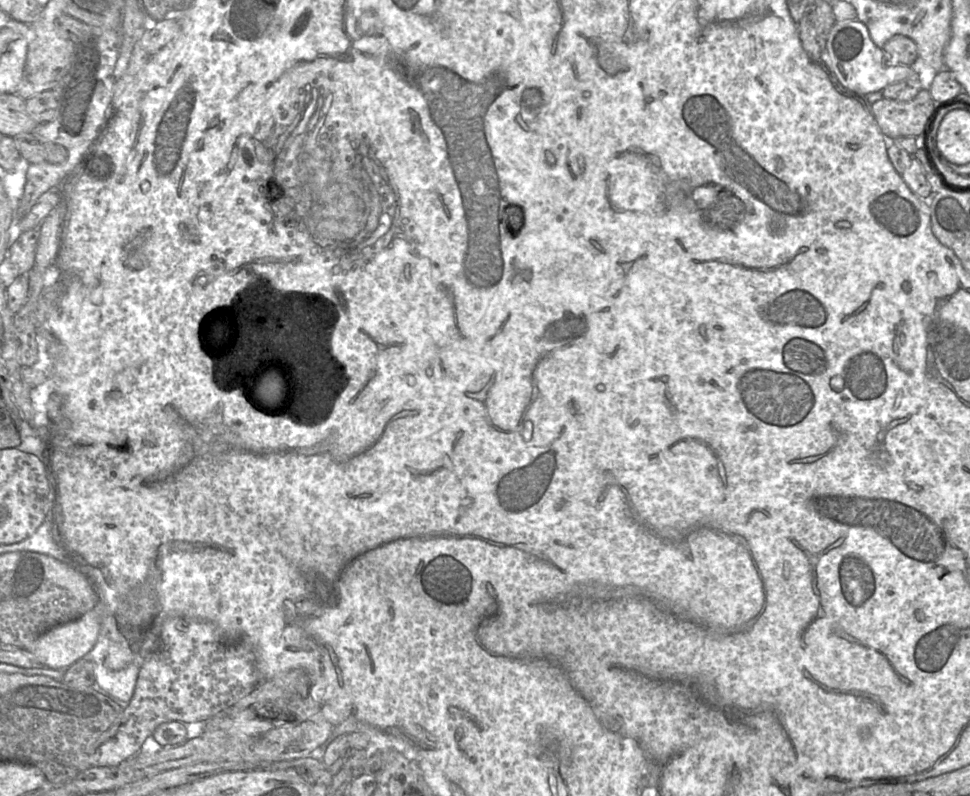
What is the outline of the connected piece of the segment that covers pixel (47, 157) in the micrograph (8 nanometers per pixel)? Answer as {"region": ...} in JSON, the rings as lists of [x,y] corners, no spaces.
{"region":[[[33,131],[21,133],[14,137],[17,150],[30,164],[48,162],[59,164],[67,159],[67,150],[64,146],[40,140]]]}

